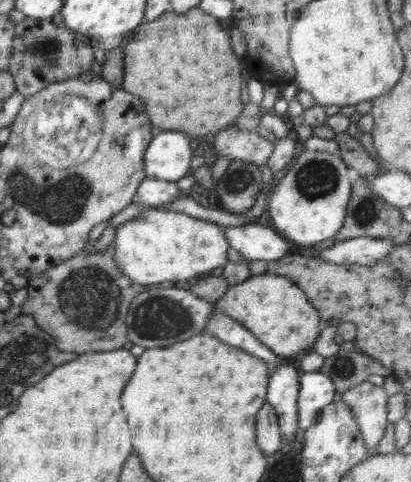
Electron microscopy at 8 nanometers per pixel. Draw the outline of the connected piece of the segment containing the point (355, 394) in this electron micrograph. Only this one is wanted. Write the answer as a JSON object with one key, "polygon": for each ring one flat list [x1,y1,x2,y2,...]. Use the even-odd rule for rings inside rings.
{"polygon":[[368,380,348,389,342,395,342,403,349,405,355,422,358,424,364,443,371,453,388,427,387,406,389,399,383,387,372,385]]}

